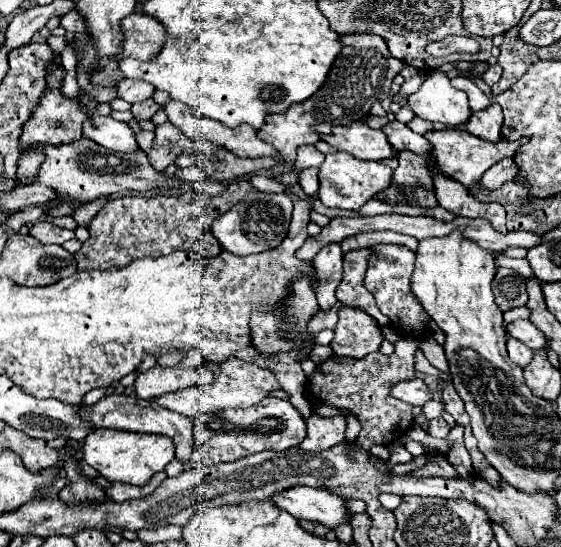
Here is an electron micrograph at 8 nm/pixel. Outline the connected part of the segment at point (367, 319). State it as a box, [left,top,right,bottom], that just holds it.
[330,307,382,359]

